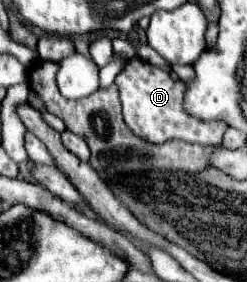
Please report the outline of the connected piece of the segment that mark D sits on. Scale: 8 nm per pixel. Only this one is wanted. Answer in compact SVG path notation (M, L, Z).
M133 57L129 59L125 71L117 75L115 85L119 87L119 95L121 95L125 125L133 131L133 135L141 137L143 141L149 141L153 145L159 145L161 141L169 141L169 139L183 139L199 145L221 143L227 125L223 121L199 121L187 115L183 109L185 85L183 81L173 81L165 69Z

